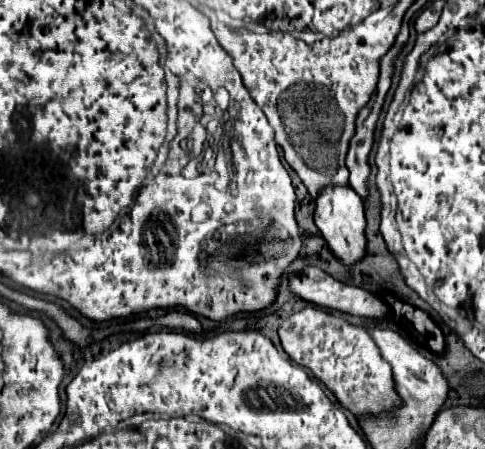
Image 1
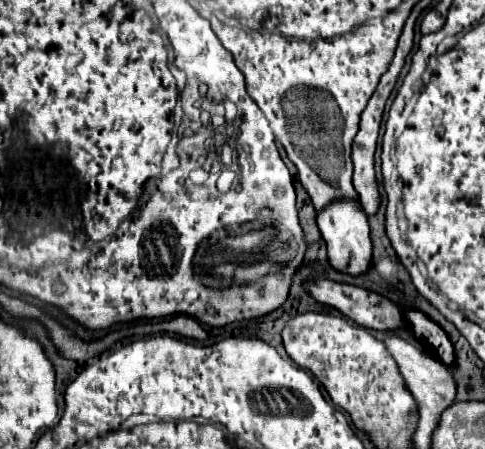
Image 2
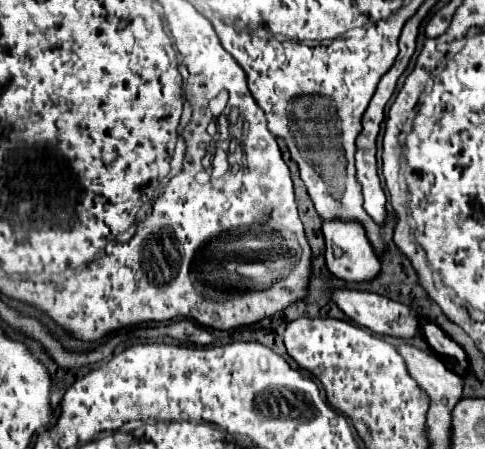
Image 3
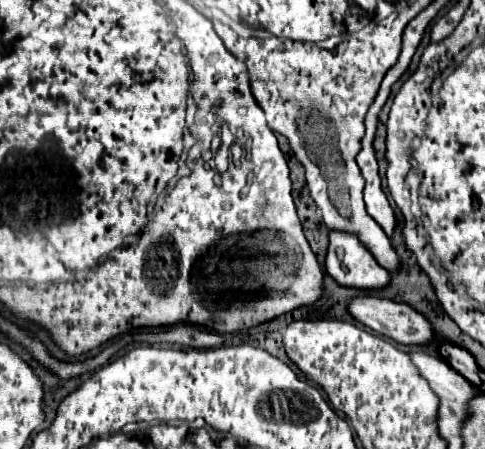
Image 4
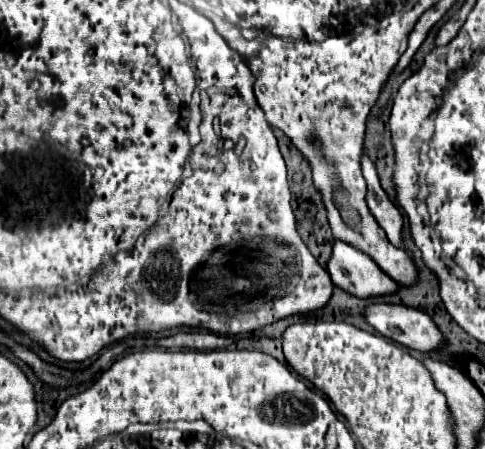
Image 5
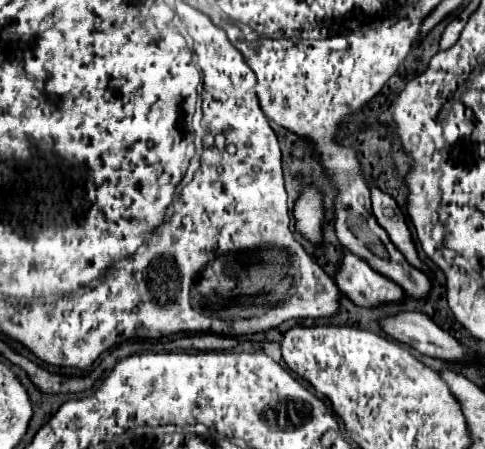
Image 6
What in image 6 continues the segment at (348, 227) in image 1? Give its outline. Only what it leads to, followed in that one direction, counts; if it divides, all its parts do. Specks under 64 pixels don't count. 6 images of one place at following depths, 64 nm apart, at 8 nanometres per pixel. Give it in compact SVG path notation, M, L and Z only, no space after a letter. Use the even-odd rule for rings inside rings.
M342 250L340 268L334 274L336 286L358 306L376 306L382 302L400 302L404 290L382 276L360 256Z

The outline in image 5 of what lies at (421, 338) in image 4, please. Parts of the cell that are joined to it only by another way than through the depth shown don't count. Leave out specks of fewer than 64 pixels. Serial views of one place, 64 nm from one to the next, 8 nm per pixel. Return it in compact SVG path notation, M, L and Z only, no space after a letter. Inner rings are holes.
M368 304L362 310L364 320L382 336L420 352L436 350L442 344L442 334L424 312L402 304Z

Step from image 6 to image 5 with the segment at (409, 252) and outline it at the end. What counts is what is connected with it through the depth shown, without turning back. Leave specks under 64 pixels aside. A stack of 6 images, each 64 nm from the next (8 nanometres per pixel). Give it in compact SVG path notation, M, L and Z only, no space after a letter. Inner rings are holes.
M362 152L362 158L360 158L360 164L362 164L362 174L368 182L368 194L366 194L366 202L368 202L368 208L372 212L372 216L376 218L376 222L384 228L388 240L396 246L396 248L402 248L402 214L400 210L390 202L388 194L382 190L380 186L380 180L378 180L378 174L376 174L376 166L372 162L372 158L368 156L368 152Z

